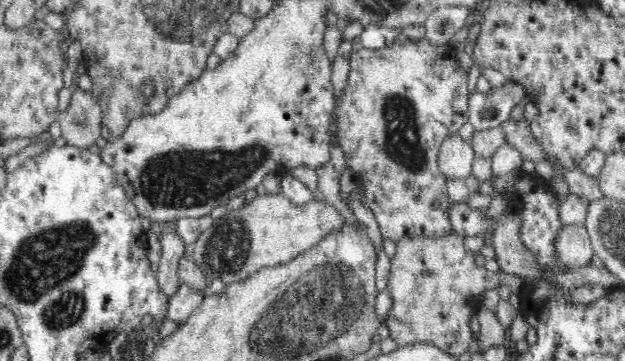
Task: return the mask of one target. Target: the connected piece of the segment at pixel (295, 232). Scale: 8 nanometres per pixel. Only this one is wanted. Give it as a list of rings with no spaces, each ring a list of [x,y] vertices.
[[[280,193],[264,194],[214,219],[210,228],[198,235],[190,258],[204,270],[208,280],[220,278],[224,284],[232,285],[261,268],[292,261],[328,234],[342,230],[345,224],[338,210],[325,200],[312,199],[298,206]]]

